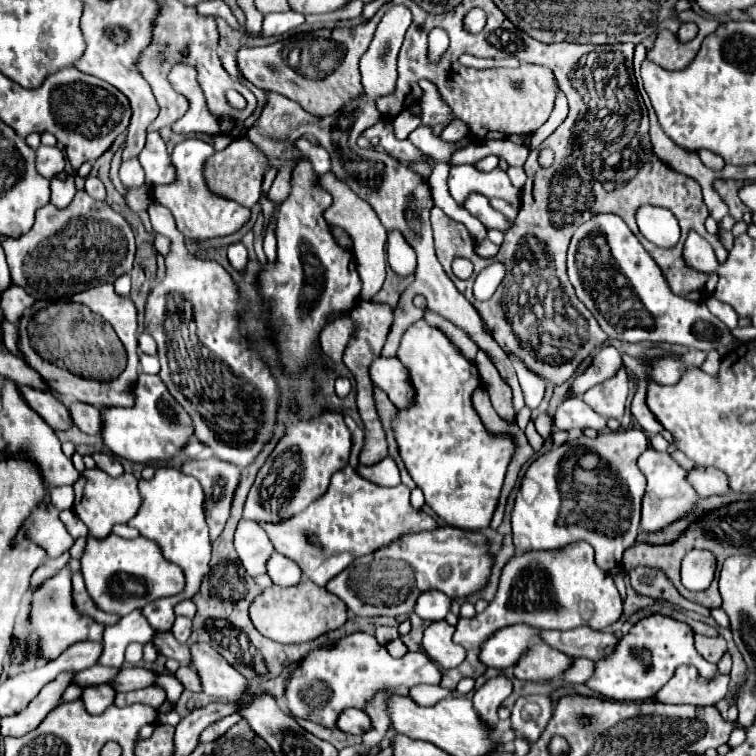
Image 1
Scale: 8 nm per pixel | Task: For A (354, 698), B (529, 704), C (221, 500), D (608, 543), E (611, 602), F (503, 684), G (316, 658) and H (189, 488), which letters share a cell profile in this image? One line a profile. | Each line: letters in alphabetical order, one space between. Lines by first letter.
A G
B
C
D
E
F
H

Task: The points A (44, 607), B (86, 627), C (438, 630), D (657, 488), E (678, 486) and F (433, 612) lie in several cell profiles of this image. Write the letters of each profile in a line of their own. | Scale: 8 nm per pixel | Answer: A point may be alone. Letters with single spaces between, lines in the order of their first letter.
A B
C
D E
F

